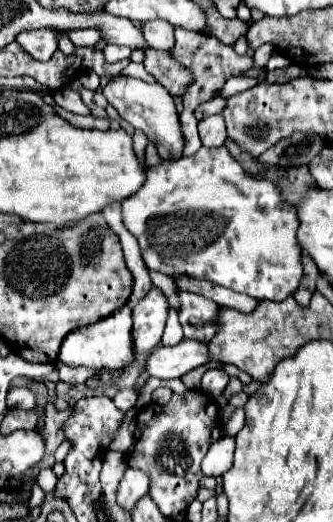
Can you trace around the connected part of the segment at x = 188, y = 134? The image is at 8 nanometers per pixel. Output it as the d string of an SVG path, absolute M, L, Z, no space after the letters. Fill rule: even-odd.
M176 27L176 47L174 47L174 59L184 65L186 69L192 71L192 83L188 85L188 89L182 95L182 103L184 103L184 111L180 113L180 127L184 133L184 149L182 149L182 157L188 157L192 153L198 151L200 137L198 137L198 129L196 129L196 117L194 117L194 109L204 103L210 101L212 95L216 93L216 89L220 89L224 85L224 81L232 75L238 75L246 69L252 67L252 57L244 55L236 55L234 49L230 45L220 43L216 37L204 35L204 33L196 33L196 31L188 31L182 27Z

